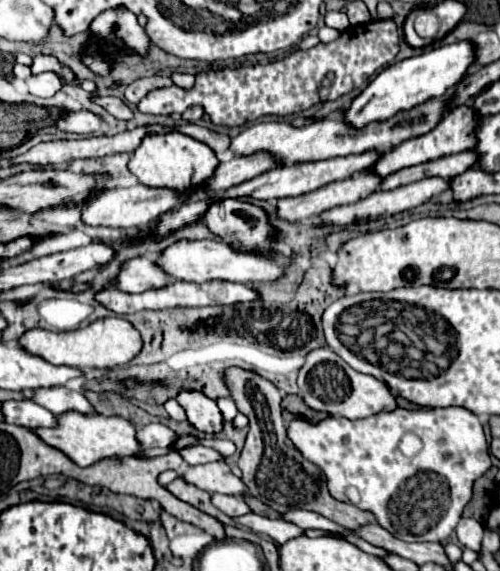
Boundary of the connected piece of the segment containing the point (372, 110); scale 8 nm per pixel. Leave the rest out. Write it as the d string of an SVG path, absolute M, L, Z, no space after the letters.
M457 41L451 45L443 45L437 49L429 49L423 55L403 59L395 65L383 69L375 81L367 85L367 89L345 109L343 119L353 127L365 127L371 121L383 121L399 111L409 111L411 107L431 99L443 97L451 87L455 87L467 73L467 69L475 63L475 43L473 41Z

